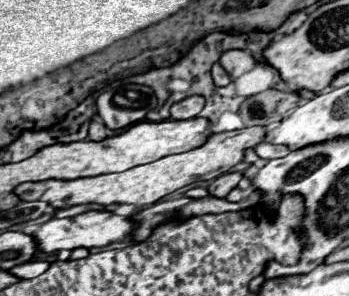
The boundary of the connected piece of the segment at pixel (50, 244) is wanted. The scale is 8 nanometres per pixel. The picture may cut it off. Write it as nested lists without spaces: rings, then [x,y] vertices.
[[[88,211],[82,213],[78,217],[72,219],[50,219],[46,221],[38,231],[32,233],[36,249],[42,253],[54,253],[54,251],[62,251],[62,249],[90,249],[90,247],[106,247],[112,241],[124,241],[128,239],[128,235],[132,233],[136,225],[130,221],[130,217],[120,217],[120,215],[112,215],[110,211]]]

